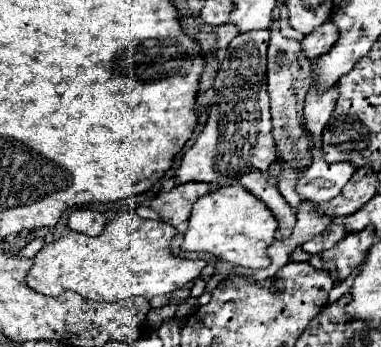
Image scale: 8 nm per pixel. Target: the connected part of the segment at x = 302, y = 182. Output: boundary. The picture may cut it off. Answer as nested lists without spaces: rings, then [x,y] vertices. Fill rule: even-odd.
[[[316,159],[296,181],[296,193],[310,203],[326,203],[340,195],[354,171],[356,167],[352,163],[326,163],[324,159]]]

